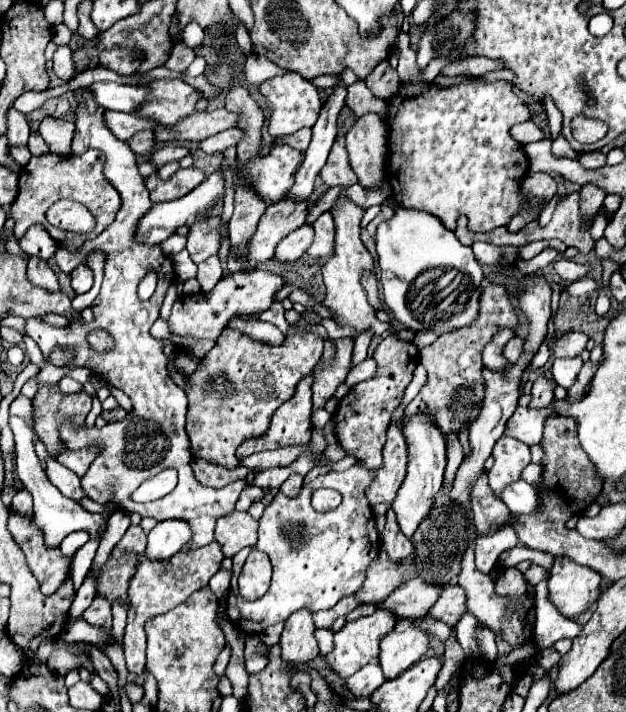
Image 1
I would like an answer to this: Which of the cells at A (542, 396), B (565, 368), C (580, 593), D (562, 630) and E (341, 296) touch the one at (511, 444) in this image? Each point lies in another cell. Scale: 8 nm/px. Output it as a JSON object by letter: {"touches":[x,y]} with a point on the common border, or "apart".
{"A":"apart","B":"apart","C":"apart","D":"apart","E":"apart"}

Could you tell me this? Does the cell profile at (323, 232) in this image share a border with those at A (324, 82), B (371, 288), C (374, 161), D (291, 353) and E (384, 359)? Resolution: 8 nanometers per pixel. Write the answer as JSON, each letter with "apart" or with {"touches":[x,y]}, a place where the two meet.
{"A":"apart","B":"apart","C":"apart","D":"apart","E":"apart"}

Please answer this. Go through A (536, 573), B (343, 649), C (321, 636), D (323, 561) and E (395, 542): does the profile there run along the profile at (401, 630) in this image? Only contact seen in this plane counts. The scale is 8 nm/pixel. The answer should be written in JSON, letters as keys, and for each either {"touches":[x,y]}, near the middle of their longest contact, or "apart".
{"A":"apart","B":{"touches":[381,638]},"C":"apart","D":"apart","E":"apart"}

